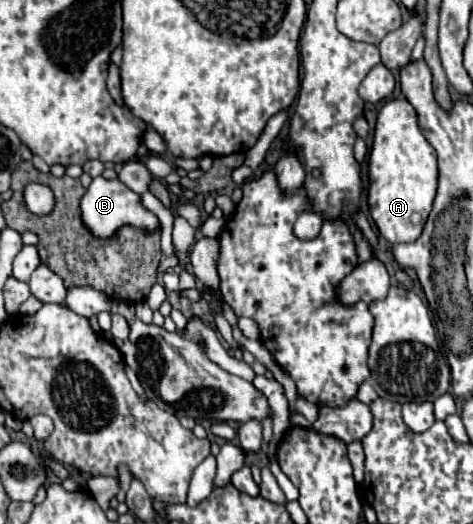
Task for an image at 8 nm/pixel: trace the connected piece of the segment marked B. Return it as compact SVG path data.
M102 176L94 178L90 188L86 190L86 194L80 200L80 212L82 212L82 220L84 226L92 232L92 236L96 238L112 238L114 232L124 226L138 226L138 228L148 228L154 230L158 228L158 218L148 212L142 204L140 204L140 196L136 192L132 192L130 188L126 188L120 180L106 180Z

